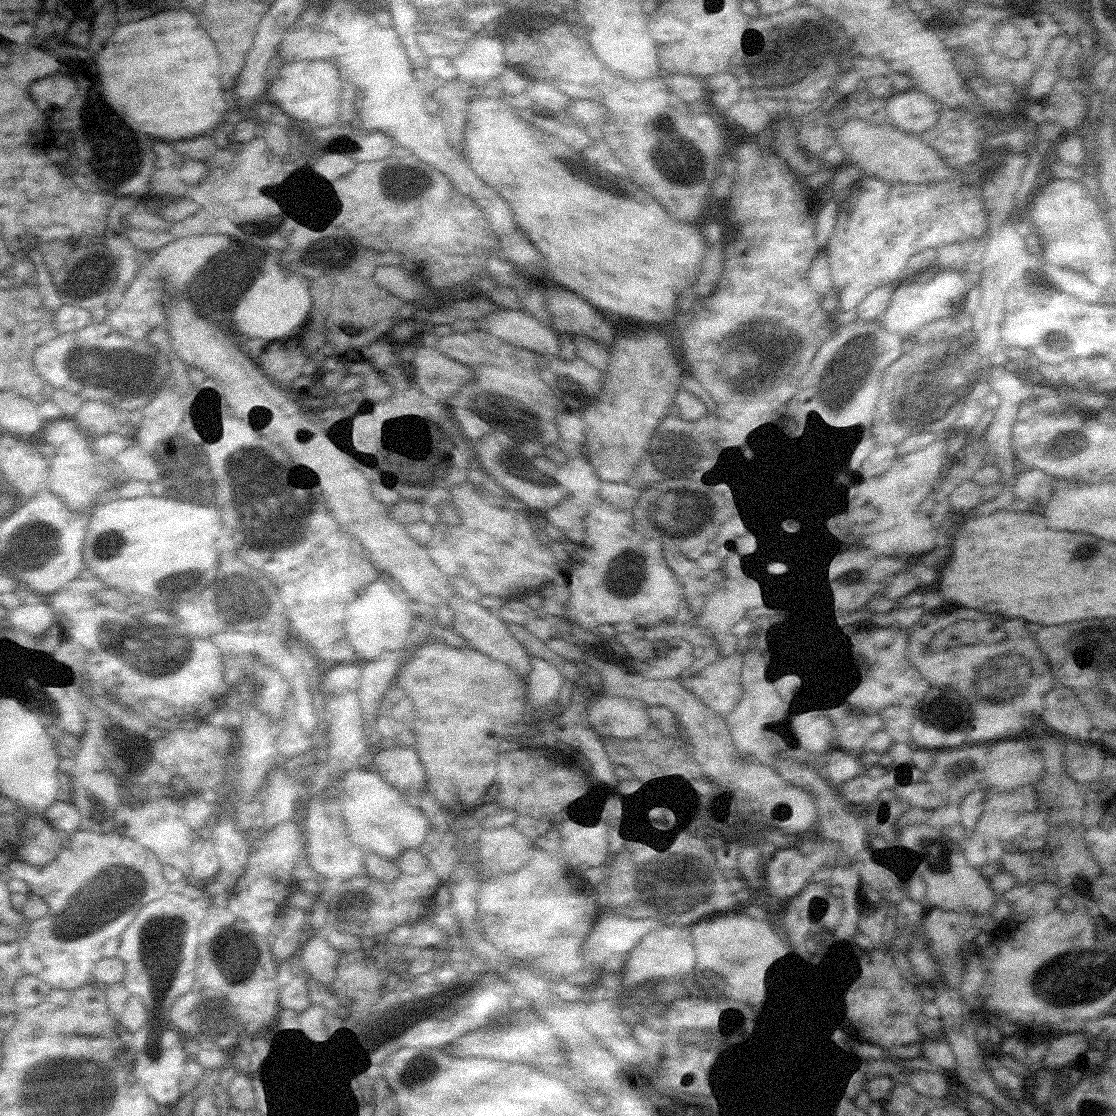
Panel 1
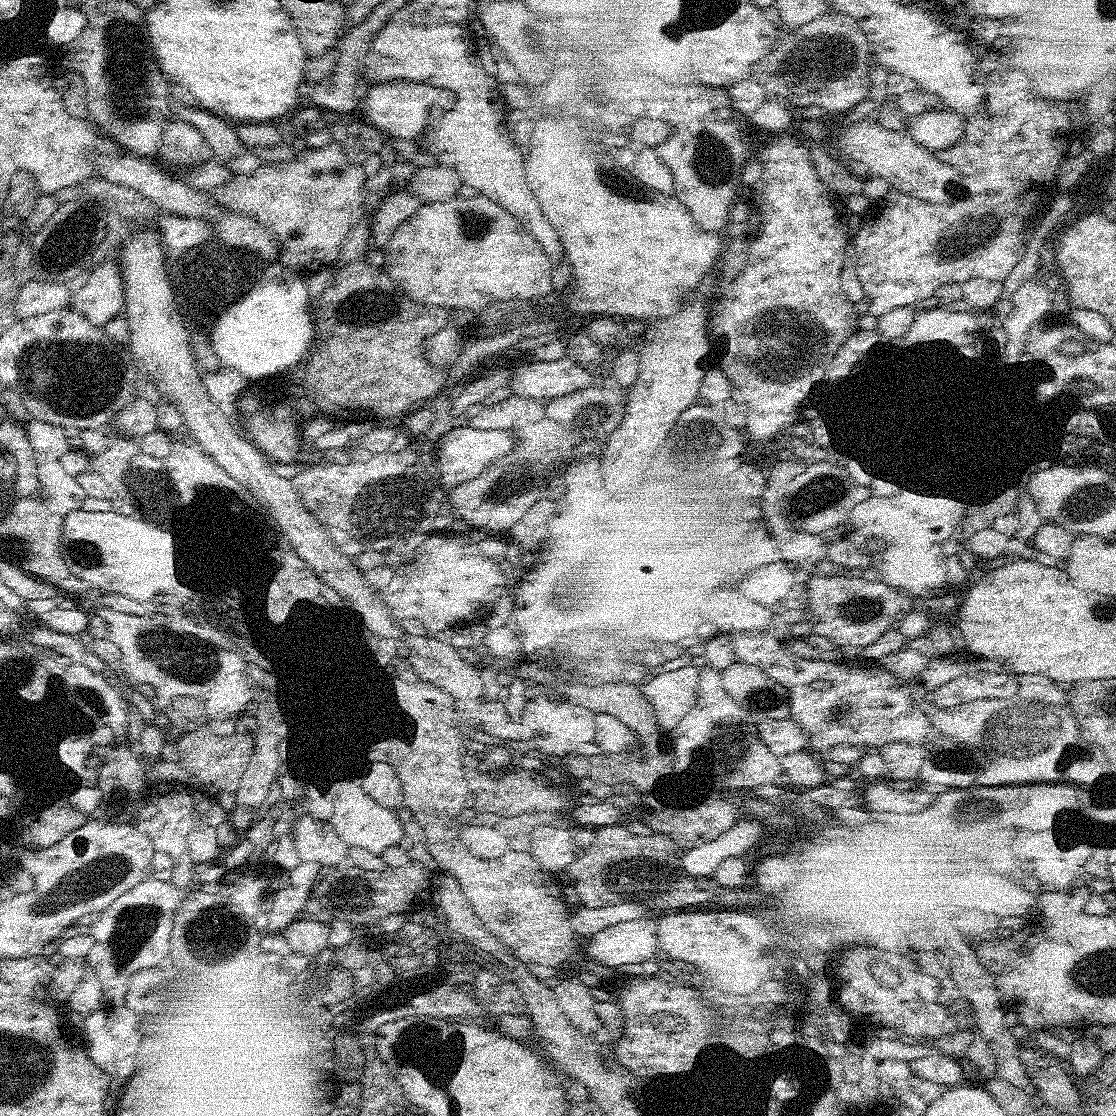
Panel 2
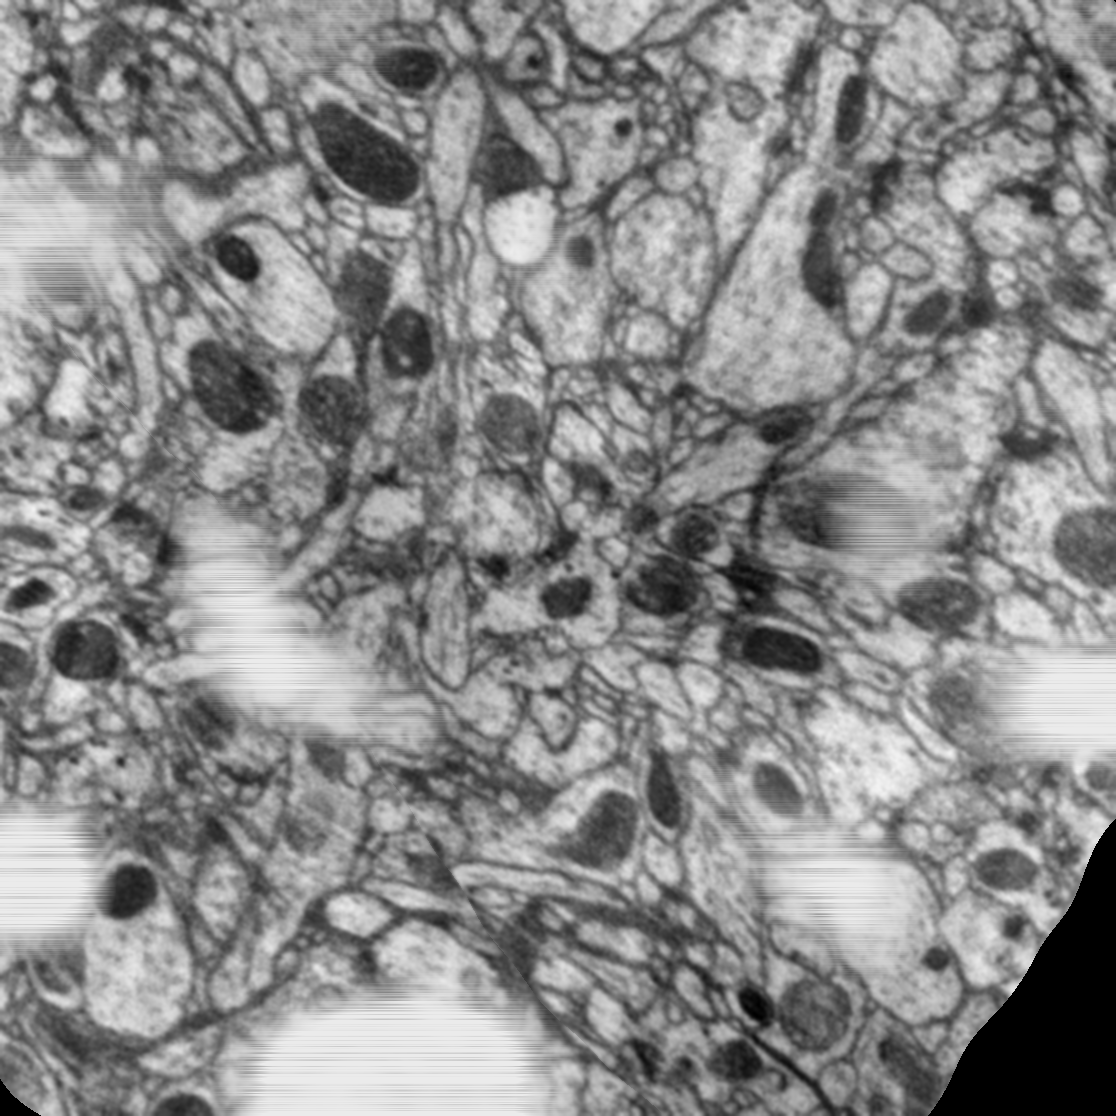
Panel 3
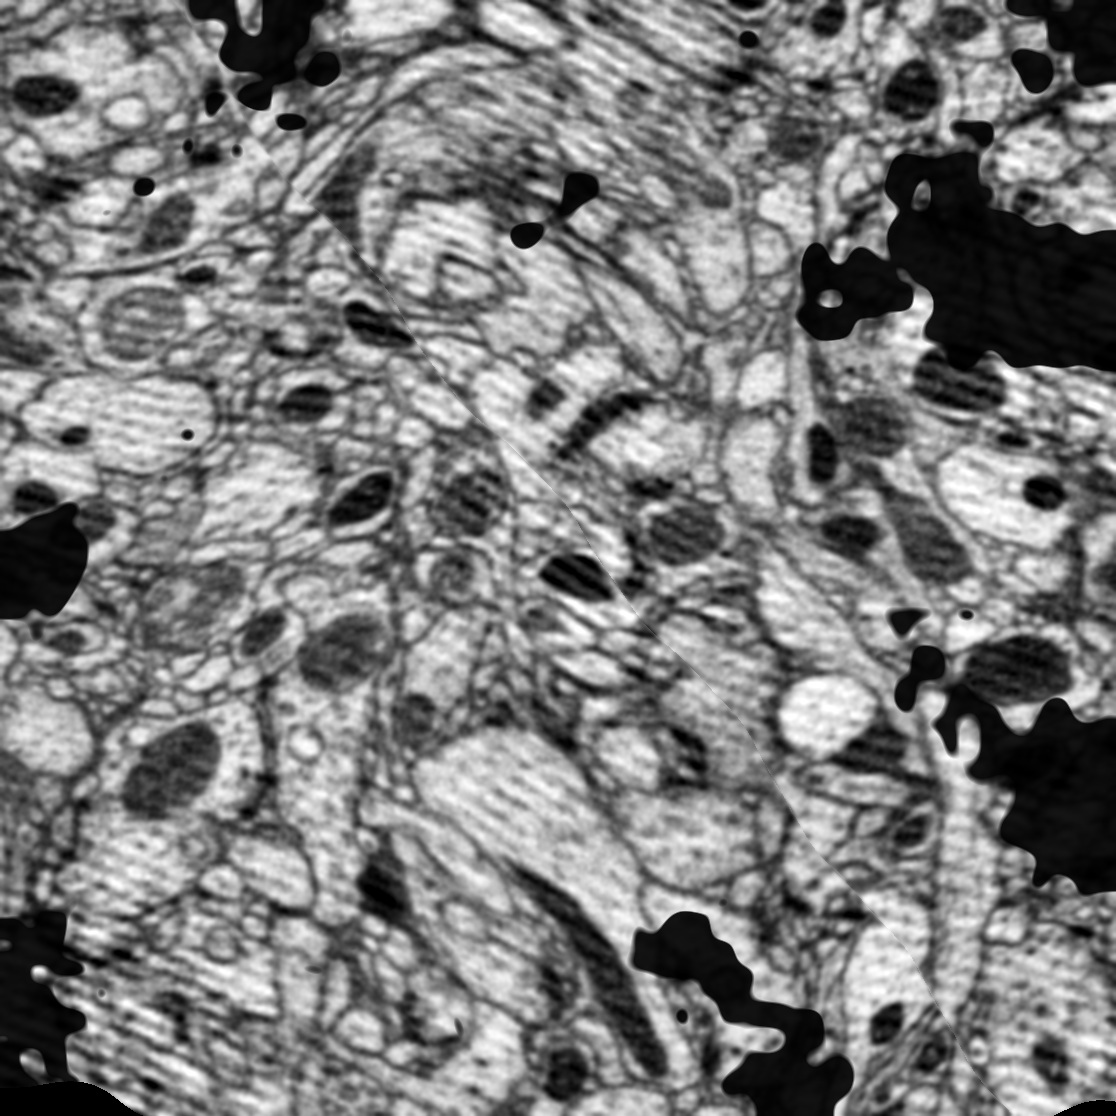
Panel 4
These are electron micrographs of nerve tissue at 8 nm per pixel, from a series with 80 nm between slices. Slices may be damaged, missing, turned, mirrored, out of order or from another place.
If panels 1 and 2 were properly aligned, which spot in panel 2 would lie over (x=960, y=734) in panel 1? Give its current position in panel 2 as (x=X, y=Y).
(x=979, y=779)

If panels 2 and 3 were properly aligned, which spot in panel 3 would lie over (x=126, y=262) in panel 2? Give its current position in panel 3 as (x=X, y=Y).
(x=442, y=117)

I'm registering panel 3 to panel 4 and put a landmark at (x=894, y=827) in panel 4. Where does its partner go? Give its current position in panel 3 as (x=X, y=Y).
(x=540, y=83)

